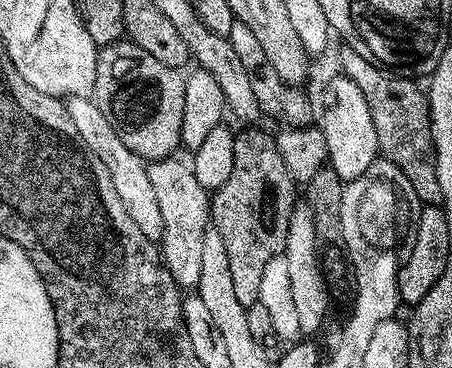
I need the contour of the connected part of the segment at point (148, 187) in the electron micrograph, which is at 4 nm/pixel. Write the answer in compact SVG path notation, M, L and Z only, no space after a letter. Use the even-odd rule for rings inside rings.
M68 96L65 105L73 126L77 126L77 134L81 134L81 142L85 142L87 149L102 162L105 170L109 170L113 190L117 190L117 198L121 198L125 210L129 210L129 218L137 222L145 238L156 242L162 241L161 206L157 206L157 194L153 190L153 182L149 182L145 161L137 154L133 154L133 150L129 150L129 146L121 142L121 138L117 138L117 130L109 126L109 118L101 114L91 96Z

